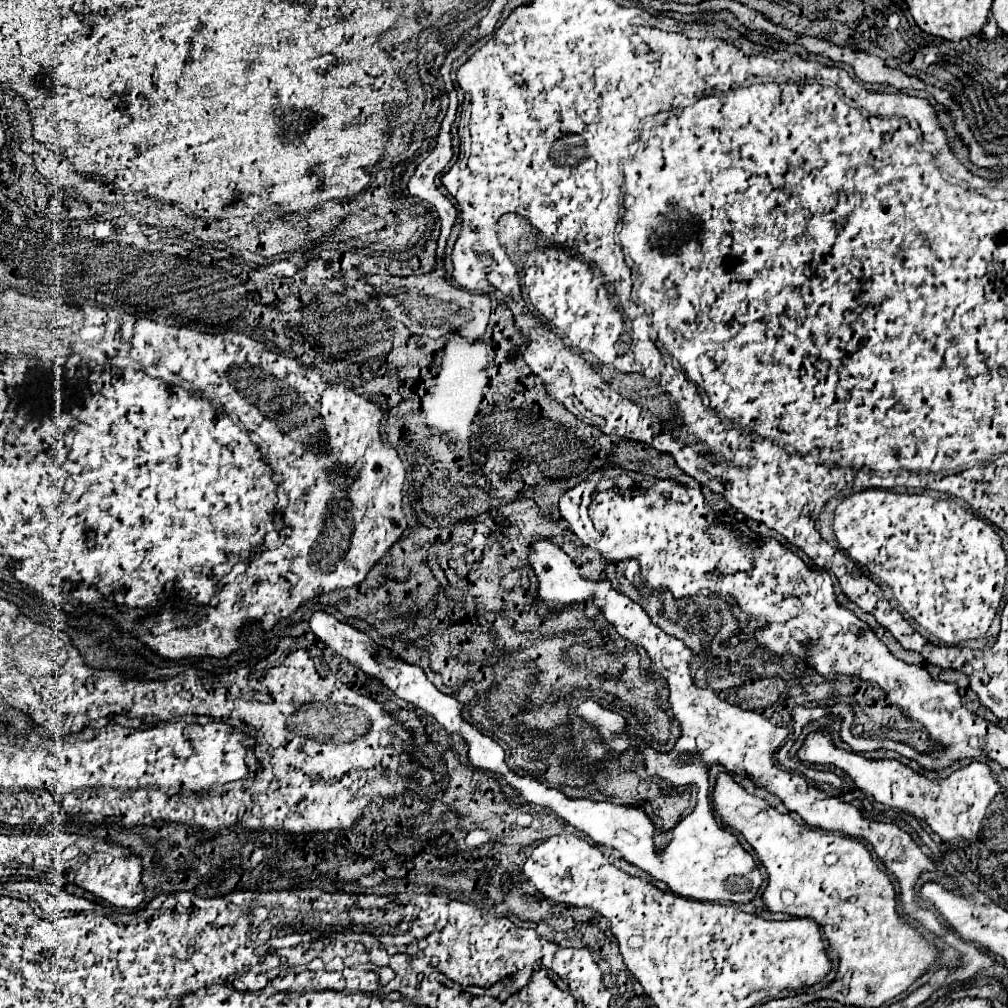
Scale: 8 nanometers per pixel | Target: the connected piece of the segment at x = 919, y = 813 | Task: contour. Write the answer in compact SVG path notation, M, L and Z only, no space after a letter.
M822 728L818 732L810 732L802 742L796 758L808 764L820 766L834 766L842 770L856 788L870 794L876 802L886 804L890 808L900 808L912 814L918 820L924 820L944 842L952 842L954 838L976 840L982 828L982 820L986 818L986 810L990 802L1000 792L998 780L992 776L990 768L984 762L972 762L964 768L954 770L948 778L926 778L920 772L914 772L900 760L868 760L864 756L852 754L844 748L834 746L832 742L832 728Z

